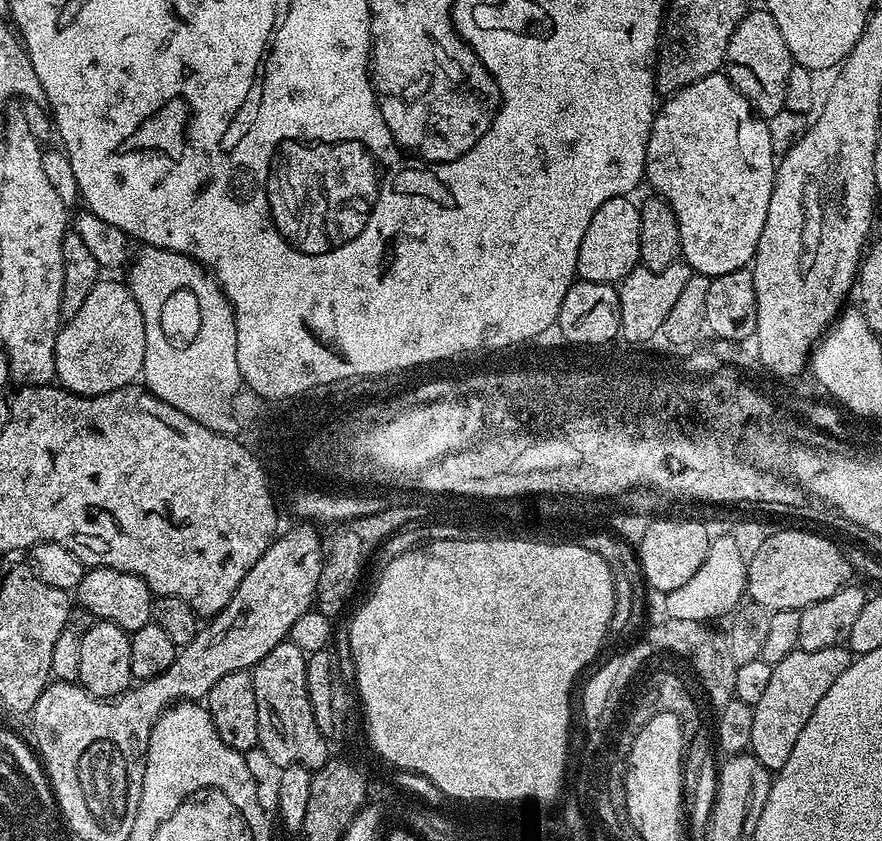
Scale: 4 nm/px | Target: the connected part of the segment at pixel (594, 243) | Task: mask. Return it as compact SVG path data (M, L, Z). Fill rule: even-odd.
M615 196L610 202L602 202L586 234L582 234L582 246L578 246L576 274L579 279L603 284L616 284L641 263L639 246L640 208L628 196Z

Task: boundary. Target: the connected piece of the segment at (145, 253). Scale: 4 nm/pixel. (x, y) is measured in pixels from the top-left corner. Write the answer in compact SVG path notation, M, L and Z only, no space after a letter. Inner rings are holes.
M144 246L139 249L136 261L134 259L127 265L128 278L126 285L132 292L134 301L142 312L142 319L145 323L145 360L142 373L143 387L153 392L162 402L174 406L174 410L182 410L194 422L206 426L215 432L232 434L237 431L235 420L231 414L231 399L235 391L241 388L242 381L238 370L238 334L234 322L234 310L232 304L220 291L215 279L210 275L204 265L193 260L191 256L183 256L177 252L171 252L165 248L153 248ZM176 290L188 290L198 298L201 307L201 330L192 344L179 348L172 345L162 332L161 313L166 298Z

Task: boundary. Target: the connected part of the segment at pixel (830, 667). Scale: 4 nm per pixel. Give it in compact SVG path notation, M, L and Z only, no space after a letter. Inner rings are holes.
M835 644L826 650L802 650L786 654L782 662L772 665L770 682L762 699L752 709L754 726L750 729L751 755L762 762L769 772L775 774L782 766L786 766L786 758L790 758L790 750L794 750L794 742L798 742L798 734L802 734L802 726L806 726L810 714L814 714L814 706L822 702L826 690L838 682L838 674L842 674L854 659L847 647Z

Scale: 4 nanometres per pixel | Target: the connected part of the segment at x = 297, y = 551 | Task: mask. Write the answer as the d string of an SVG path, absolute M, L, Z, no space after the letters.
M300 522L296 526L297 528L292 528L289 532L281 531L273 539L272 545L264 551L262 558L258 558L258 562L250 566L238 590L234 590L234 598L230 598L225 608L205 623L208 624L205 628L203 625L197 631L196 637L189 644L183 645L177 651L176 661L170 666L170 670L137 683L129 687L127 692L110 700L96 699L76 682L49 683L38 702L34 702L30 716L48 718L52 722L50 726L56 730L56 756L78 756L78 752L82 750L78 762L96 762L96 766L98 762L108 762L124 764L124 770L144 770L152 728L165 708L177 702L203 701L214 682L218 682L218 678L255 668L258 662L262 662L262 658L266 658L266 654L270 654L270 650L274 650L274 646L287 640L290 626L294 626L294 622L298 622L298 618L302 618L302 614L306 614L313 607L326 551L322 540L320 544L321 529L315 523Z

